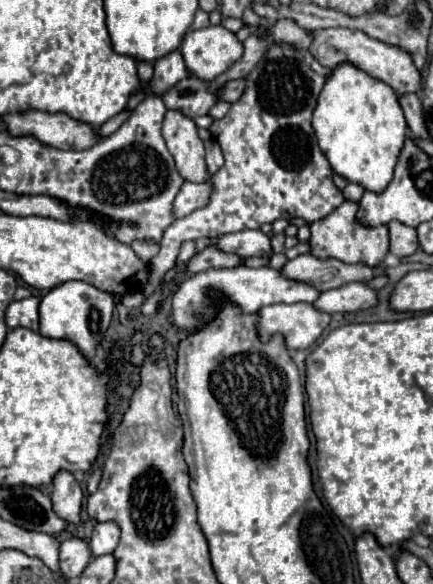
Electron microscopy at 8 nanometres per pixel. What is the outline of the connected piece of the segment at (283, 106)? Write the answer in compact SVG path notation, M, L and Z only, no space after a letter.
M273 45L273 49L265 53L265 57L257 63L253 73L249 73L247 87L241 99L231 105L229 113L223 119L213 121L213 125L209 127L209 131L221 145L225 157L225 165L209 179L213 185L213 195L209 205L193 211L183 219L175 219L167 227L161 239L161 251L149 263L151 277L143 295L149 295L153 289L159 287L165 271L173 267L175 257L179 253L179 245L183 241L189 239L195 241L199 237L221 237L243 229L259 229L263 223L273 223L275 219L301 217L313 223L333 213L345 201L343 191L337 189L333 183L333 169L325 153L319 149L315 131L311 127L311 113L315 109L325 79L327 79L327 69L321 67L309 53L301 49L293 49L291 45Z

